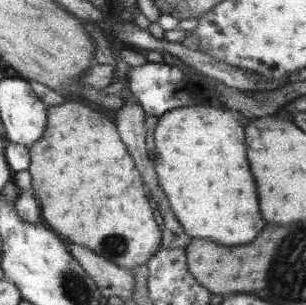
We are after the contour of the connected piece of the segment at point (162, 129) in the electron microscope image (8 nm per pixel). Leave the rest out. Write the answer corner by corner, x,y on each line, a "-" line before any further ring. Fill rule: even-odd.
212,103
169,109
158,116
152,137
154,149
150,152
150,157
155,163
159,187
165,194
175,219
189,238
207,239
216,245
227,247
244,245
255,239
255,235
261,231
261,225
265,223
259,217
255,183
245,159
243,127
230,111
219,109

